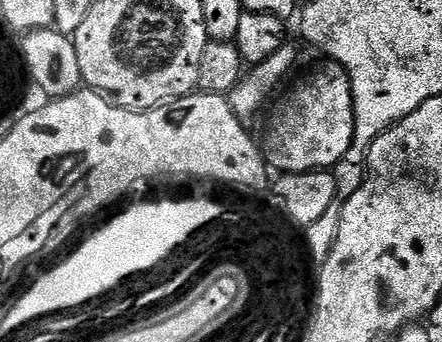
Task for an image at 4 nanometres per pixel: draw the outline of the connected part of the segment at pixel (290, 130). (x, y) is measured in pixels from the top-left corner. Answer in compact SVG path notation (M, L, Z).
M325 62L318 72L313 72L289 97L285 105L277 112L277 121L269 132L269 148L267 160L270 165L278 168L277 172L300 173L329 170L336 166L340 160L345 159L347 150L351 148L355 134L355 114L353 113L353 87L349 75L341 64Z

